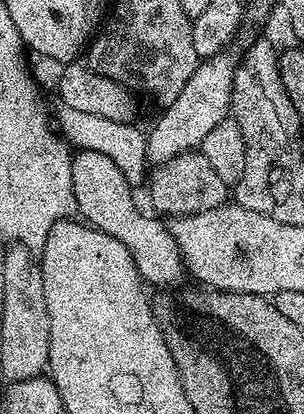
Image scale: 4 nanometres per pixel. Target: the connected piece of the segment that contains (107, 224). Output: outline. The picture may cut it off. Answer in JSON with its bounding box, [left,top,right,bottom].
[69,150,185,287]

